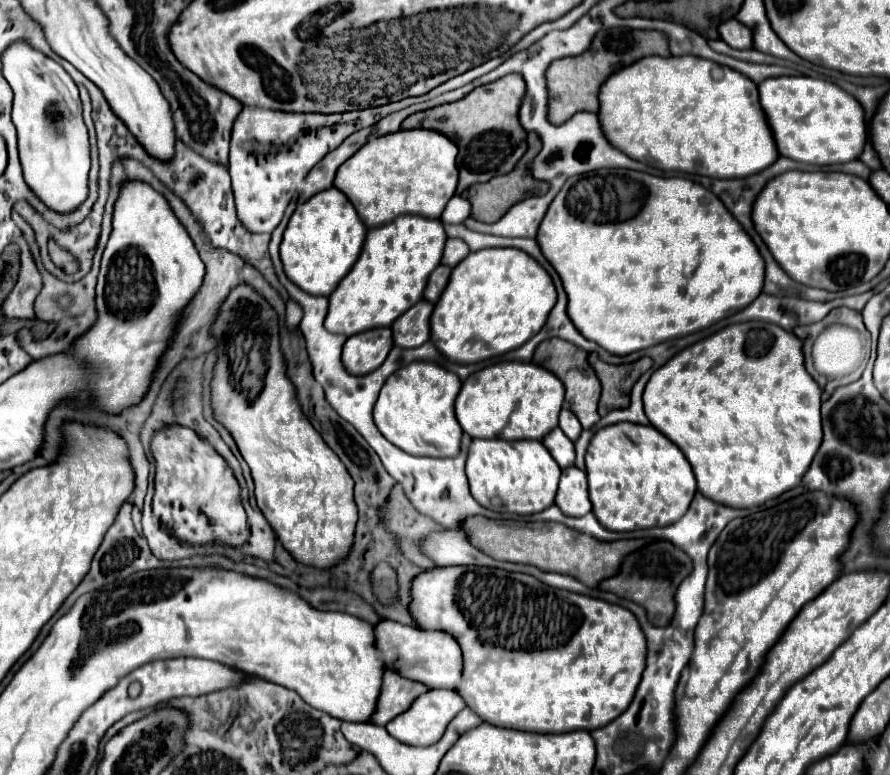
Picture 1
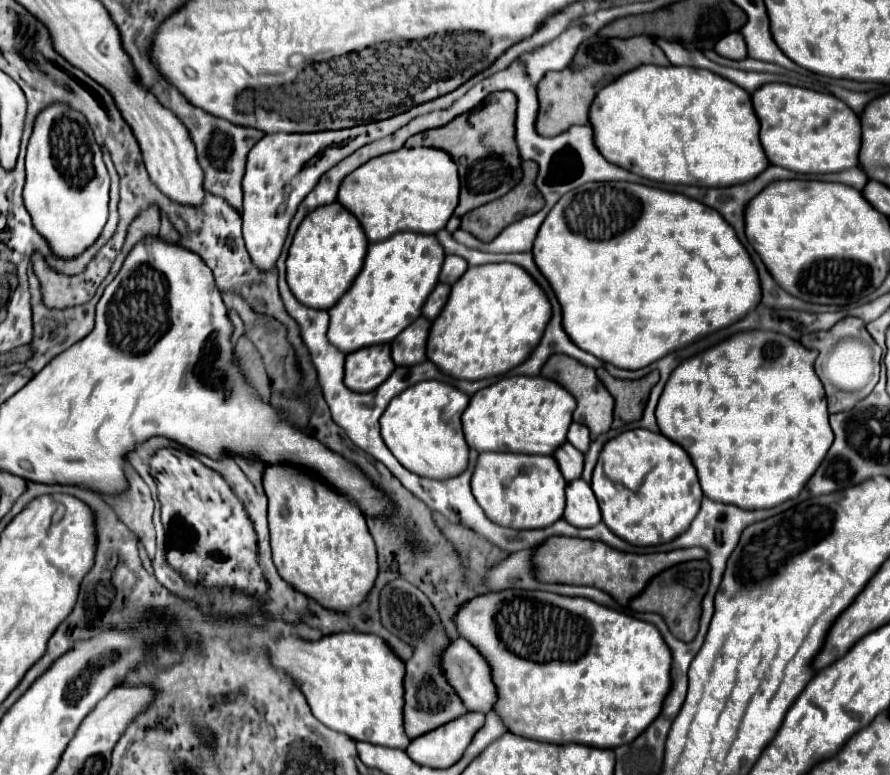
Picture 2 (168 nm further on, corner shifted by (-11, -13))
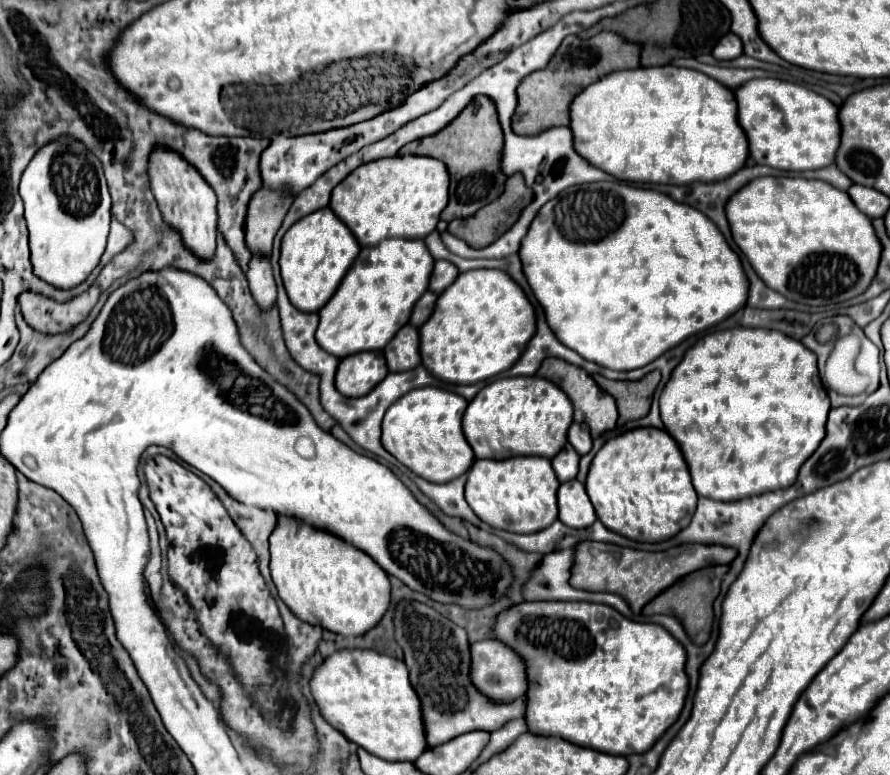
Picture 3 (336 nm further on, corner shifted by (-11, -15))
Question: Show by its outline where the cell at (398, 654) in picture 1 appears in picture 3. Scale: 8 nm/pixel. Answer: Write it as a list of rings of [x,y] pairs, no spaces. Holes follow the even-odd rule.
[[[485,639],[471,645],[471,677],[473,677],[473,683],[479,685],[481,691],[497,703],[507,703],[527,693],[525,661],[521,659],[521,655],[517,655],[511,647],[507,647],[499,639]]]

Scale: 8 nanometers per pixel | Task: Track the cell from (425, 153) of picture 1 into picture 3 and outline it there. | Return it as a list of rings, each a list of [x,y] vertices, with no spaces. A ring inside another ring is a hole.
[[[387,157],[357,167],[331,193],[329,209],[351,229],[361,247],[373,247],[383,239],[425,239],[447,205],[449,173],[443,161],[433,157]]]

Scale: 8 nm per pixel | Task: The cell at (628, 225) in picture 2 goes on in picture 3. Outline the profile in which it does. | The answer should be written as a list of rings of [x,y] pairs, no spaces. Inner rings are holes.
[[[609,181],[567,187],[555,199],[547,201],[539,209],[539,213],[531,221],[527,235],[523,237],[519,257],[523,263],[523,273],[527,277],[527,283],[533,289],[535,299],[543,307],[547,323],[555,331],[555,337],[565,347],[571,347],[575,353],[583,355],[583,359],[595,361],[597,365],[603,365],[603,367],[609,367],[615,371],[631,371],[631,369],[645,367],[647,363],[655,361],[659,355],[669,351],[671,347],[679,345],[683,339],[713,327],[715,323],[727,319],[729,315],[733,315],[747,303],[749,283],[743,273],[741,261],[739,261],[737,253],[725,243],[725,239],[719,233],[719,229],[715,227],[715,223],[711,223],[711,219],[707,219],[701,211],[697,211],[685,203],[677,203],[671,197],[657,193],[653,189],[639,189],[639,187],[631,187],[631,185],[623,185],[623,183],[609,183]]]

